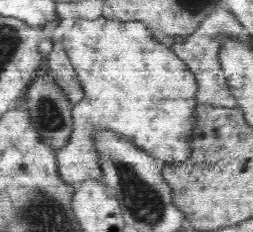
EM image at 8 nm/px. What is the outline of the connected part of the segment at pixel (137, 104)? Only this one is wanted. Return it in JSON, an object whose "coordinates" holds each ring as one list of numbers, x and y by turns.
{"coordinates":[[105,17,97,18,97,20,78,20,73,23,70,29,61,32,60,41,65,49,66,55,71,61,72,67,77,73,77,78,79,78,84,88,83,100,80,100,71,108,74,121,74,130,71,132,71,140,66,148,58,150,56,155,57,173,60,175,61,182,71,186,82,185,83,182,87,181,104,183,106,176,104,176,104,168,102,168,102,156,100,156,98,144,96,144,96,137,99,132,112,132,112,134,121,137,123,141,127,141,129,144,133,145,133,147,143,150,144,153,147,153,153,160,167,163,167,165,170,163,177,165,179,162,190,160,191,154,194,153,195,128,197,128,197,114,194,114,194,110,197,106,197,81,195,75,188,69,187,63,183,62,183,59,179,58,171,48,159,43,157,39,154,39,151,35,151,29,144,22,123,22]]}

